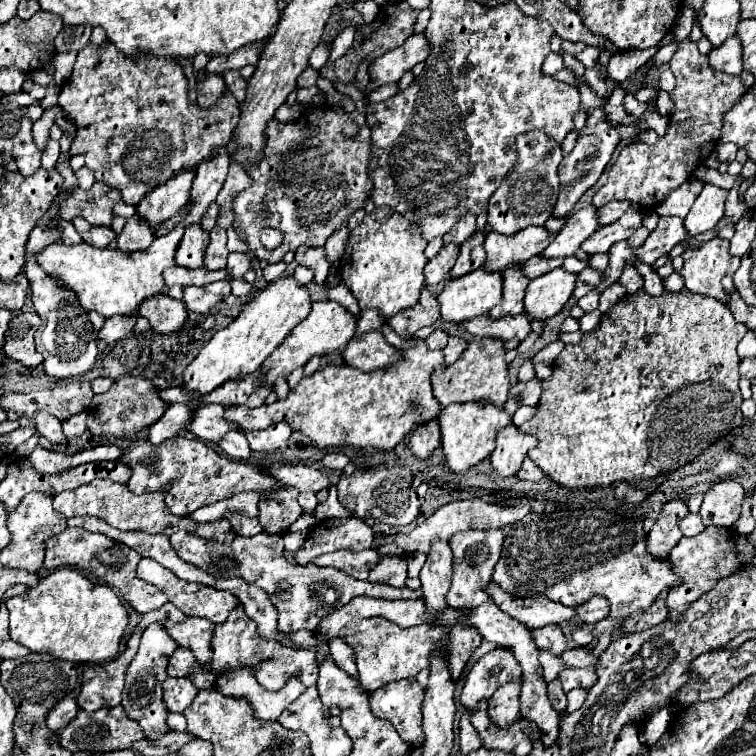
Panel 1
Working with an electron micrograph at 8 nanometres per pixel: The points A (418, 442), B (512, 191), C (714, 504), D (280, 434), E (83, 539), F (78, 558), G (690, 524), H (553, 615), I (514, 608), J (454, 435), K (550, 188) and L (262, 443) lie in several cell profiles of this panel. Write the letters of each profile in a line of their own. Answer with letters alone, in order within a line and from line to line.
A
B K
C
D L
E F
G
H I
J

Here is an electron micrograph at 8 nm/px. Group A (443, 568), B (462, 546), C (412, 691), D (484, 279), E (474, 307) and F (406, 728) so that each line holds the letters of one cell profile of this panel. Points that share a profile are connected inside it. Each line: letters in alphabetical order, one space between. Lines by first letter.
A
B
C F
D E

